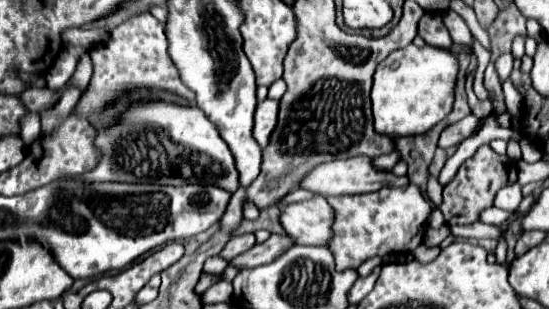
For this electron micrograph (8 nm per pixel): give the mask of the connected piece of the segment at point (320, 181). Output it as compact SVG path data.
M349 157L349 159L337 159L337 161L329 161L323 165L317 165L313 171L309 171L303 181L299 183L301 189L307 189L315 195L361 195L361 193L371 193L371 191L379 191L381 187L401 187L407 185L409 179L407 177L397 177L391 171L377 171L371 165L369 157Z

